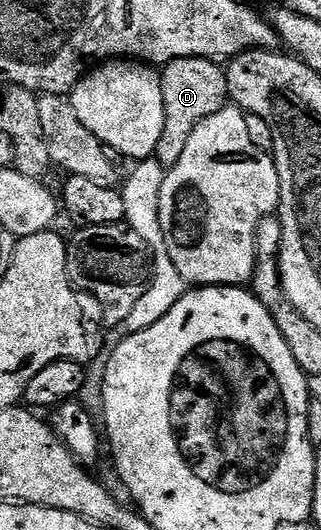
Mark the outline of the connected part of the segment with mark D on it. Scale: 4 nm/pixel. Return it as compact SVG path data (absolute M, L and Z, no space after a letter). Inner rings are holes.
M180 58L169 62L160 71L161 87L163 88L163 136L159 136L157 153L158 164L163 167L173 166L179 156L183 156L183 148L187 148L189 134L207 116L215 116L230 101L227 88L227 76L218 63L202 58Z

